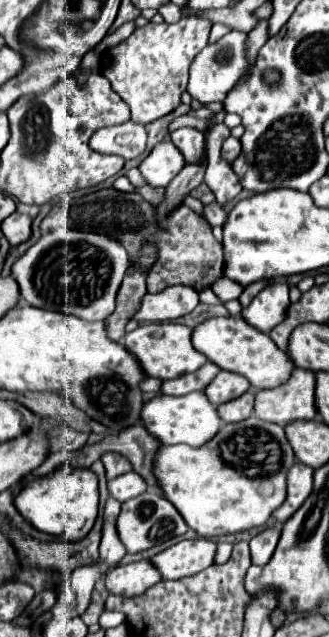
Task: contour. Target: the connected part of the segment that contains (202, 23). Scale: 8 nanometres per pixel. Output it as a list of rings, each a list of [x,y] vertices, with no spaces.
[[[180,19],[178,23],[146,23],[144,27],[136,29],[126,41],[110,49],[100,57],[100,67],[102,75],[112,83],[112,89],[128,103],[132,111],[132,119],[136,123],[150,123],[158,117],[168,115],[180,105],[180,95],[188,85],[188,71],[194,61],[194,57],[208,45],[208,33],[210,33],[212,23],[206,19]]]

